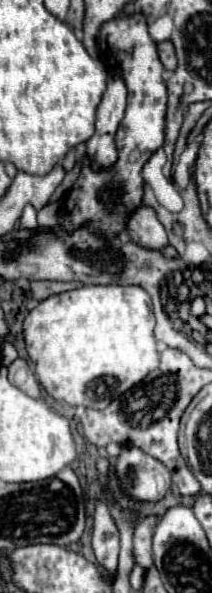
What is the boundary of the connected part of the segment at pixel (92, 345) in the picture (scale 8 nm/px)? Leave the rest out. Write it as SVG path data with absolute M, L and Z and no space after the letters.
M85 285L85 287L75 289L75 291L65 291L65 293L51 295L45 301L41 301L35 309L31 309L29 315L23 321L23 337L27 333L27 353L33 359L33 371L37 375L39 383L45 385L45 391L53 399L65 401L71 407L83 405L83 407L93 407L93 409L105 409L113 399L121 397L127 389L131 389L133 385L137 385L139 381L143 381L143 377L149 371L157 369L157 365L159 365L159 353L157 353L157 347L155 347L157 341L155 341L155 335L153 335L153 327L155 327L155 317L153 317L153 311L151 311L151 297L147 295L145 289L135 287L135 285Z

